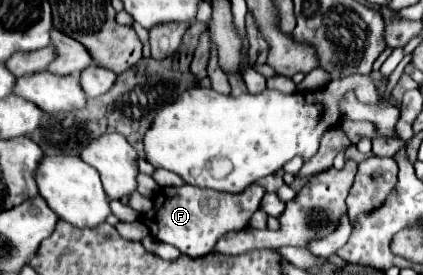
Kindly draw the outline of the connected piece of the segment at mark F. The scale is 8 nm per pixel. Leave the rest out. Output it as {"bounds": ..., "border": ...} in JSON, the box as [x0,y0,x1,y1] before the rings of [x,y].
{"bounds":[142,184,266,258],"border":[[[190,184],[180,188],[162,188],[154,196],[152,216],[148,220],[144,218],[142,222],[150,228],[150,234],[160,242],[176,246],[186,256],[200,258],[214,250],[214,244],[222,234],[246,228],[250,216],[260,208],[264,192],[266,190],[256,184],[252,184],[248,190],[240,194],[228,194]]]}

